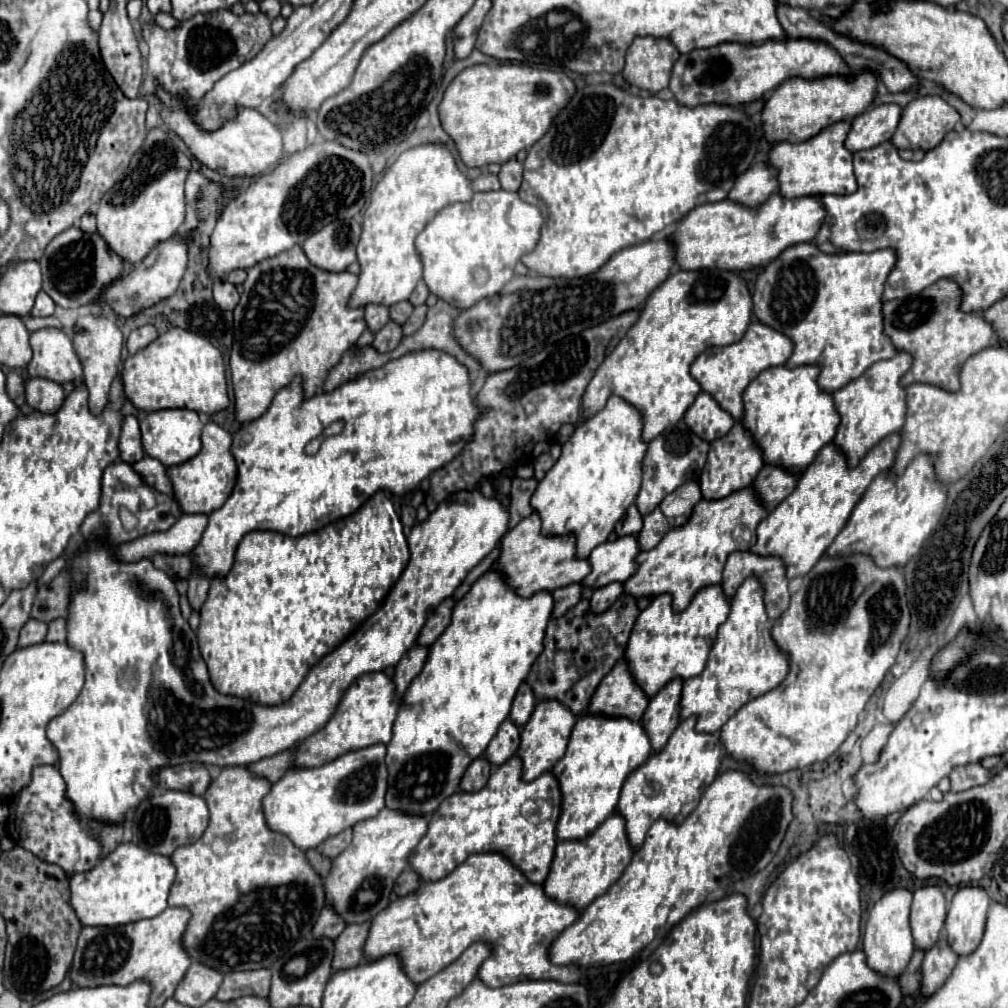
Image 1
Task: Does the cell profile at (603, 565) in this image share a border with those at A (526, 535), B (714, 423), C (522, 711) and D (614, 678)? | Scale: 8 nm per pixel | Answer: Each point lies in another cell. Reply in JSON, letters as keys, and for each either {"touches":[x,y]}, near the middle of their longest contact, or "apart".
{"A":{"touches":[590,570]},"B":"apart","C":"apart","D":"apart"}

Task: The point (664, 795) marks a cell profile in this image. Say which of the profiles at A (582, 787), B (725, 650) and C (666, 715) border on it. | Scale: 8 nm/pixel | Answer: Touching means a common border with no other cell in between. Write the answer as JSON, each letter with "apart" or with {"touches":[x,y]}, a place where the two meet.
{"A":{"touches":[627,777]},"B":{"touches":[695,725]},"C":{"touches":[669,737]}}

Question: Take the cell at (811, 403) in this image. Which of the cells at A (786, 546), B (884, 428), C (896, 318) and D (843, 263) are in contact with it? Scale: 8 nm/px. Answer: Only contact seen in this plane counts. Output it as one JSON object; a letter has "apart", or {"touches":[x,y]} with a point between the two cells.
{"A":{"touches":[816,456]},"B":{"touches":[839,414]},"C":"apart","D":{"touches":[819,374]}}

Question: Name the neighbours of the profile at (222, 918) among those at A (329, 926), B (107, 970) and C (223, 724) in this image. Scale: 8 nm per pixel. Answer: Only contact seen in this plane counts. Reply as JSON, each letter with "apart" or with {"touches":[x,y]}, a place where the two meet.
{"A":{"touches":[317,919]},"B":{"touches":[185,929]},"C":{"touches":[233,765]}}

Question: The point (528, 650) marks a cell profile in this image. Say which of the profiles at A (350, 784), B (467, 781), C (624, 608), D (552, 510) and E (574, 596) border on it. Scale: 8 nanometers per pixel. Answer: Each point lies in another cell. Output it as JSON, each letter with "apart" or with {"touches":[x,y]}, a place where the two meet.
{"A":{"touches":[388,775]},"B":{"touches":[466,768]},"C":{"touches":[542,650]},"D":"apart","E":{"touches":[554,604]}}

